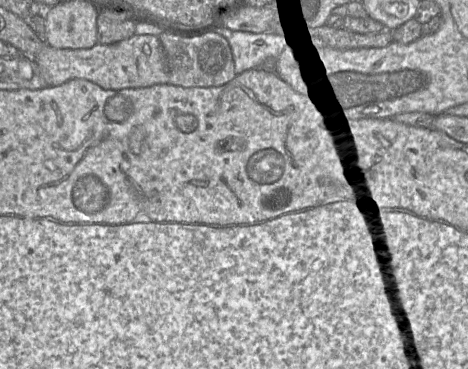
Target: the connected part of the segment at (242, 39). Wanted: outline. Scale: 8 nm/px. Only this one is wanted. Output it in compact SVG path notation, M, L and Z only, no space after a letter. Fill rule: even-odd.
M226 27L216 28L213 32L222 35L229 42L236 75L258 68L266 60L274 58L288 42L287 39L269 32L251 33Z

